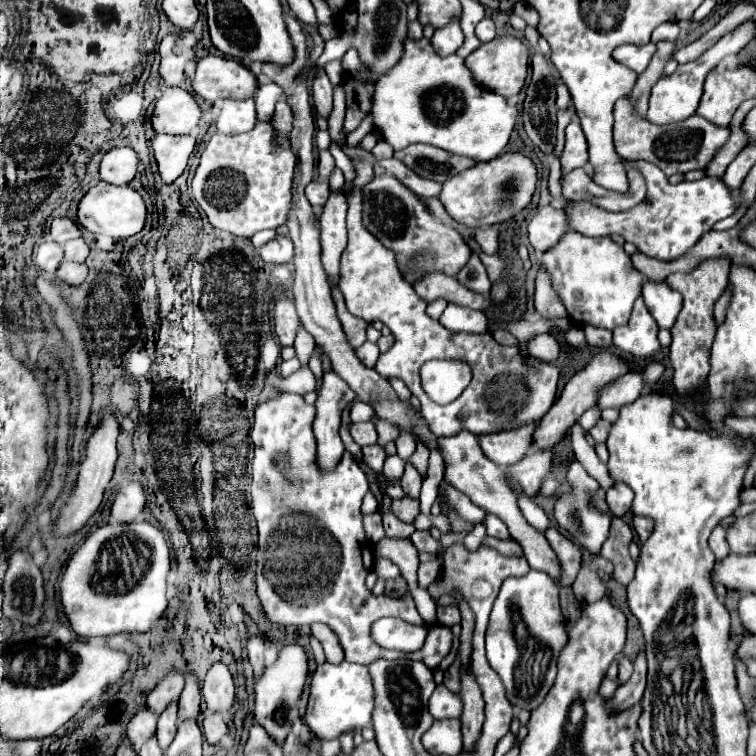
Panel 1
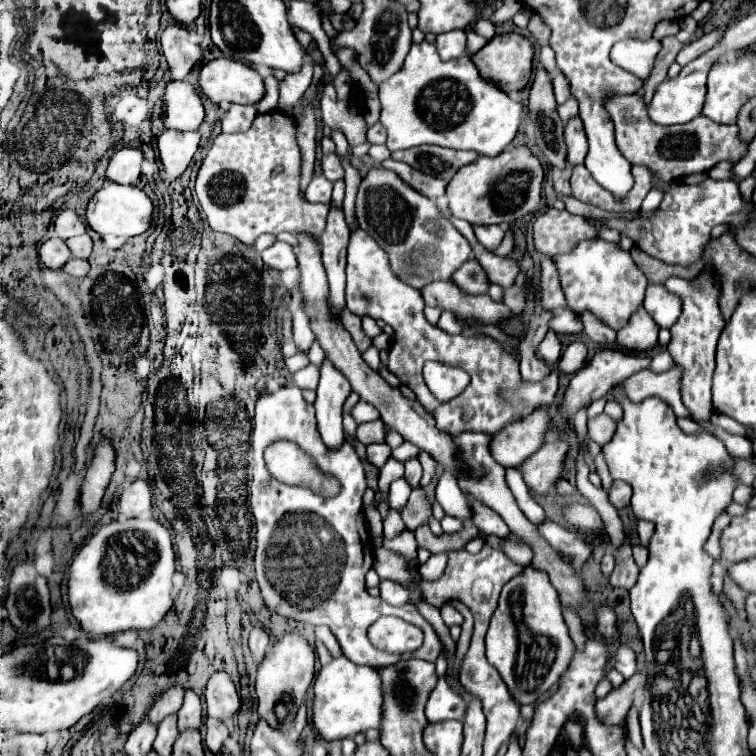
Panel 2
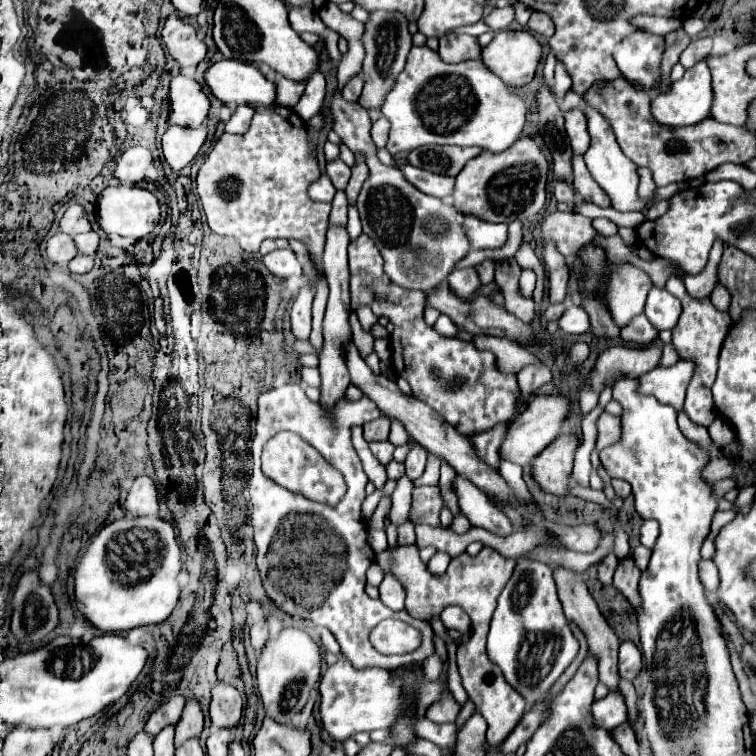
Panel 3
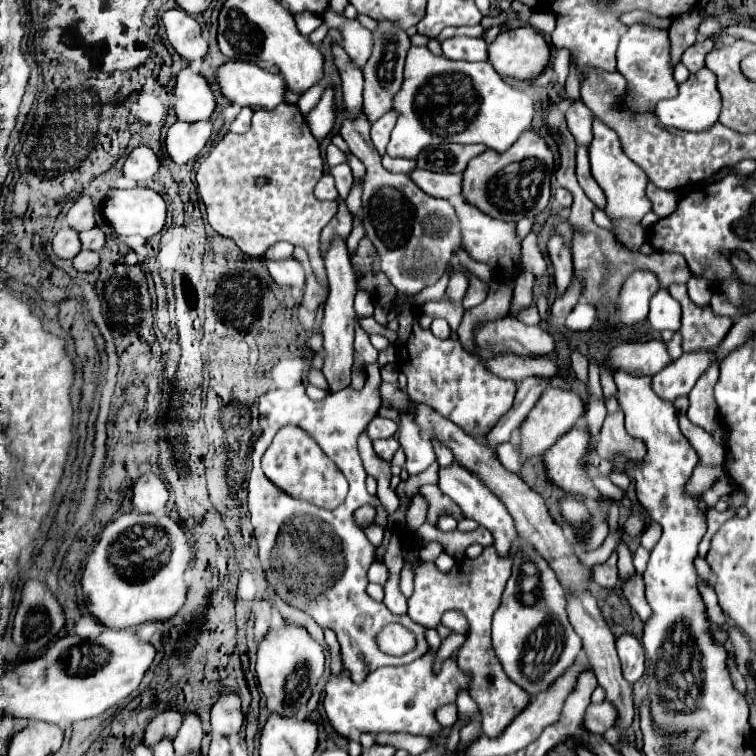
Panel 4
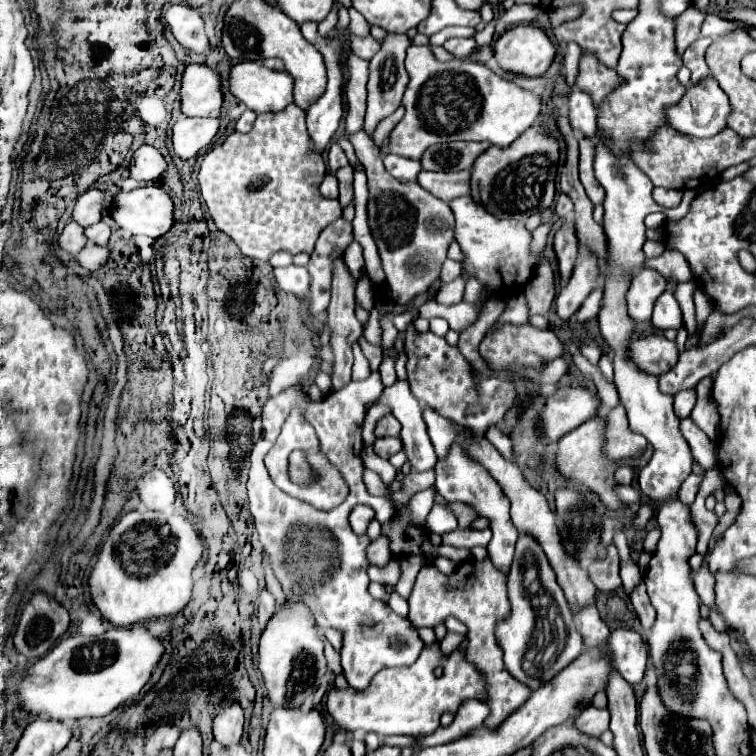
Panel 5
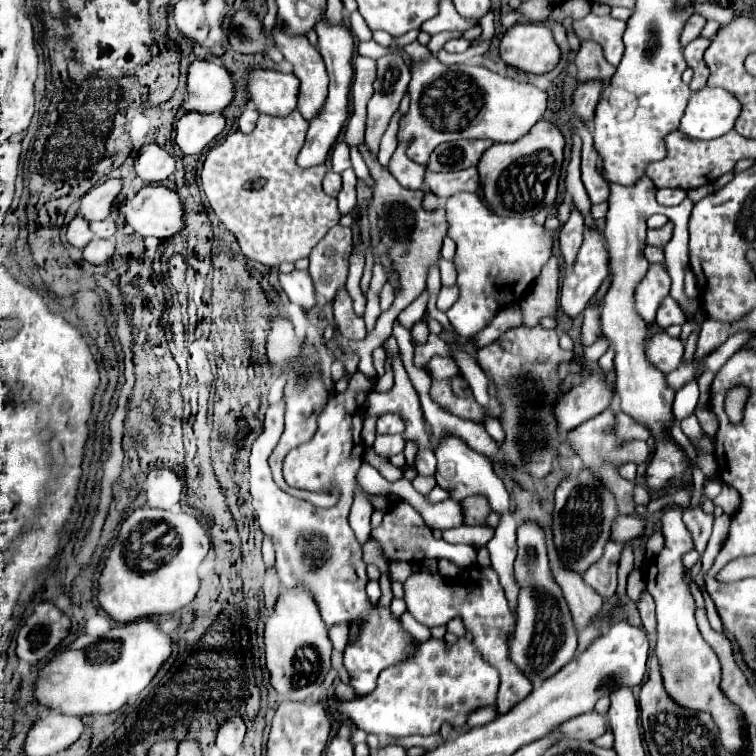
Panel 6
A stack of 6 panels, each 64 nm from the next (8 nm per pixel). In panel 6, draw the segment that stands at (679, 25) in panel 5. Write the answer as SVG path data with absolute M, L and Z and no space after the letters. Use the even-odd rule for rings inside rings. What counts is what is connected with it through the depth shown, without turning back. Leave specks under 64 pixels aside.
M692 14L690 20L686 22L684 32L682 32L682 38L680 38L682 46L686 46L686 44L692 42L694 38L698 38L698 36L700 36L700 30L704 28L704 24L706 24L706 18L704 18L704 16L700 16L700 14Z

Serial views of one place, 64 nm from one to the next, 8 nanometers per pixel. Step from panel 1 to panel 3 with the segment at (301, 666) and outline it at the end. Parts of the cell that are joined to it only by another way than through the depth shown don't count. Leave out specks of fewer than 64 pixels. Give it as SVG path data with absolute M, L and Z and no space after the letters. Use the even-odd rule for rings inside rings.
M284 628L276 638L270 638L258 658L258 692L264 700L264 710L280 724L290 724L304 708L310 690L320 678L322 654L320 646L298 628Z

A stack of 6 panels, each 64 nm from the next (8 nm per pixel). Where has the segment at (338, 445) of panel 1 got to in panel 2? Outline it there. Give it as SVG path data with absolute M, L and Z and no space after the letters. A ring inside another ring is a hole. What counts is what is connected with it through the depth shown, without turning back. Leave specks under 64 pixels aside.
M324 358L320 366L320 384L318 384L318 398L314 402L316 406L316 418L318 418L318 430L326 446L338 448L344 442L344 428L342 428L342 406L344 400L350 394L350 384L346 376L328 360Z

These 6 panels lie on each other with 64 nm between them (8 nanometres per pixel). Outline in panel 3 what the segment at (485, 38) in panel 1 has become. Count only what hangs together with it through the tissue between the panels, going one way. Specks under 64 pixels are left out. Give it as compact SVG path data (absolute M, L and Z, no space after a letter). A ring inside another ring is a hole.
M480 20L480 22L476 22L476 24L472 24L472 26L464 26L464 28L456 28L456 34L470 34L470 36L480 36L480 34L484 34L484 32L488 32L490 28Z

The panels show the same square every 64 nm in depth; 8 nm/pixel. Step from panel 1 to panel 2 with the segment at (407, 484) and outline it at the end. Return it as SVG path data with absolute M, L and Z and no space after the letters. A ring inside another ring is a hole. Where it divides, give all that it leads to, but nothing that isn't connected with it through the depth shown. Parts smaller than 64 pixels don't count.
M418 456L408 458L404 464L406 464L406 476L404 478L410 482L412 488L418 488L418 482L422 478L422 464L420 464Z

